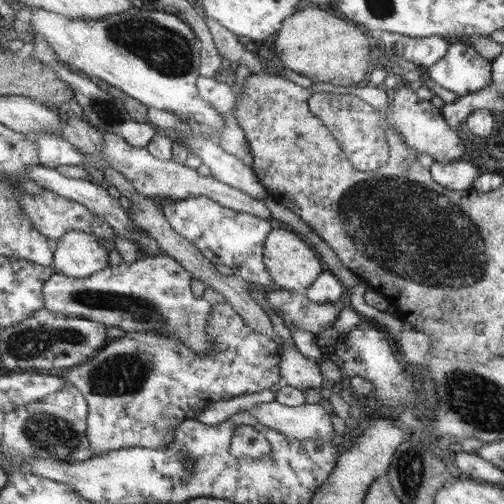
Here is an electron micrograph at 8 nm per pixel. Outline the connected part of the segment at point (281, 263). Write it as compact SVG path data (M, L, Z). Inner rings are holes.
M287 226L273 229L266 240L266 265L277 288L304 292L324 271L321 258L315 254L313 246L304 241L300 234Z

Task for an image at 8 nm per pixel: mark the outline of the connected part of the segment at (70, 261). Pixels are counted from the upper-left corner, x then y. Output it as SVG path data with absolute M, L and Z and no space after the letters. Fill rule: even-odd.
M69 231L58 240L51 265L57 273L75 278L90 277L109 266L109 251L96 236Z

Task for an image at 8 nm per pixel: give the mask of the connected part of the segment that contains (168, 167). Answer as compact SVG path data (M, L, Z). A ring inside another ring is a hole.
M104 133L104 147L102 148L102 159L106 165L111 165L116 171L123 173L132 185L143 195L158 200L163 197L172 199L186 199L189 197L201 195L211 197L211 200L218 201L219 204L227 208L235 209L237 212L246 212L264 219L273 218L271 210L267 204L242 190L233 188L220 180L217 180L212 174L207 176L199 175L196 169L189 168L183 158L174 158L171 160L161 160L151 154L151 151L145 148L131 146L122 136L115 133Z

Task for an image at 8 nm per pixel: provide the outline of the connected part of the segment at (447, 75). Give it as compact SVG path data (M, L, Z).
M466 40L451 41L445 58L428 67L428 75L443 88L458 96L465 96L469 93L482 91L491 84L493 80L492 61L483 58Z

